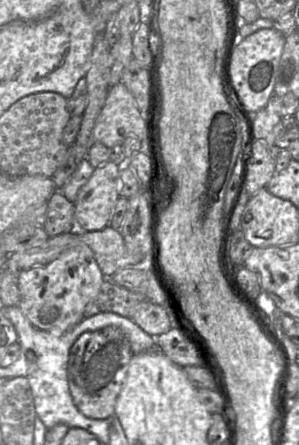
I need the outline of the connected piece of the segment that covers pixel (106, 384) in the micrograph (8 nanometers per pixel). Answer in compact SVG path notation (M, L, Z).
M117 327L87 331L76 339L69 351L67 380L73 402L83 415L92 419L110 418L127 378L132 356L128 338Z

